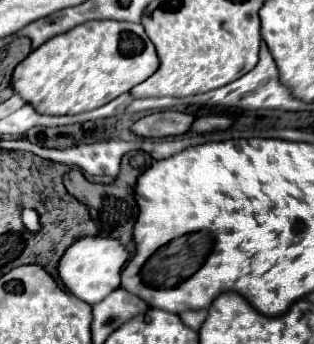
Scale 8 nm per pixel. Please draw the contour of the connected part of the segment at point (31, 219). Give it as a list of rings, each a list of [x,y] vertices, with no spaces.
[[[22,210],[22,222],[30,232],[38,232],[40,230],[40,218],[34,210]]]

